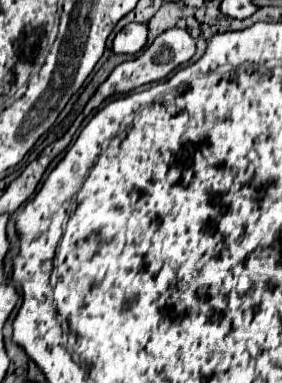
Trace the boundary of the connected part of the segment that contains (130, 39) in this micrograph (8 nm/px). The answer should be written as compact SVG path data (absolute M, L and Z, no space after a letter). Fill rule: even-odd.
M129 23L123 27L113 41L113 53L137 53L147 43L147 25L145 23Z

